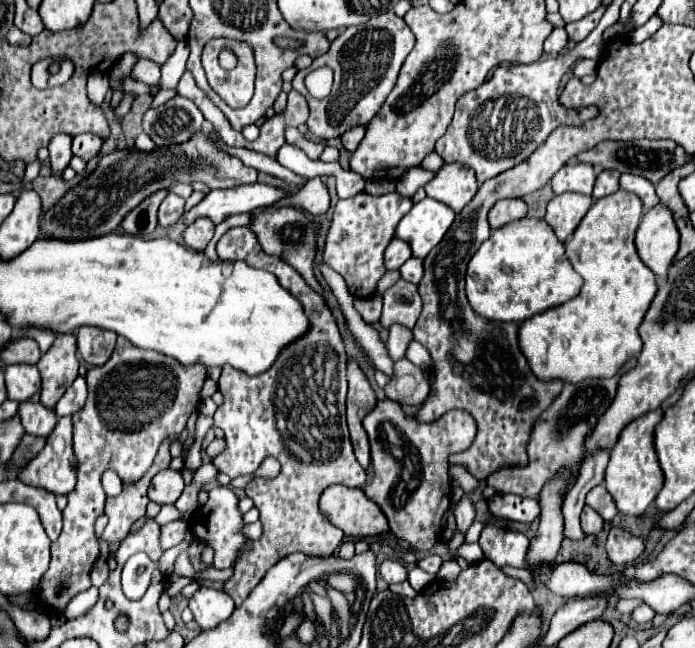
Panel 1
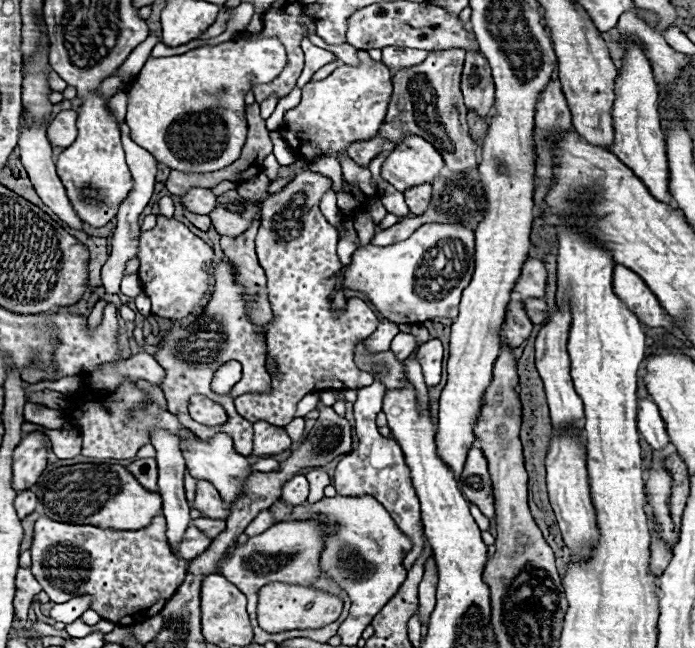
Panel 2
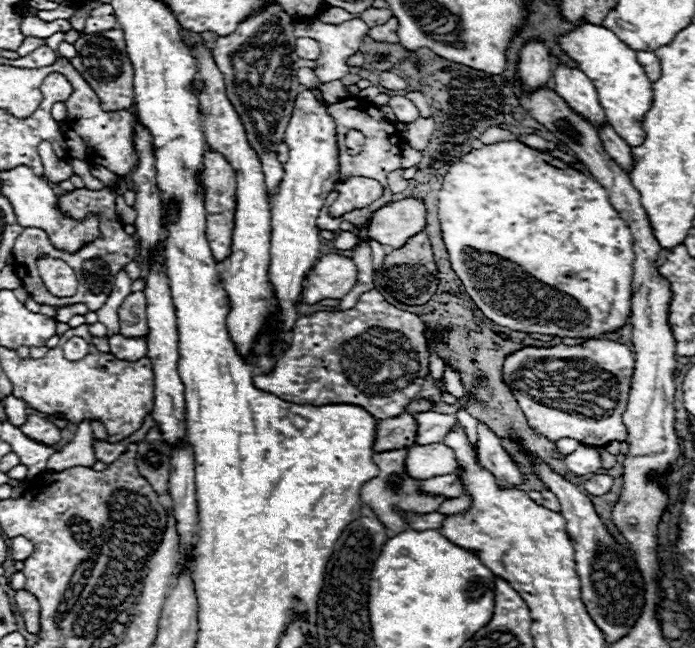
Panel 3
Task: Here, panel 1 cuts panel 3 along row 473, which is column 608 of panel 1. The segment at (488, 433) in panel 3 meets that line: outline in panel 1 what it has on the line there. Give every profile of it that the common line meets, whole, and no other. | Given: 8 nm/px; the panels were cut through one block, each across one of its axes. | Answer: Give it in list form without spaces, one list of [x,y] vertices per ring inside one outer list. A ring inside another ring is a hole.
[[[600,484],[600,486],[596,486],[596,488],[592,488],[592,490],[588,492],[586,504],[592,506],[596,512],[600,512],[606,522],[612,520],[612,518],[618,514],[616,502],[614,502],[614,498],[610,496],[610,492],[606,490],[604,484]]]

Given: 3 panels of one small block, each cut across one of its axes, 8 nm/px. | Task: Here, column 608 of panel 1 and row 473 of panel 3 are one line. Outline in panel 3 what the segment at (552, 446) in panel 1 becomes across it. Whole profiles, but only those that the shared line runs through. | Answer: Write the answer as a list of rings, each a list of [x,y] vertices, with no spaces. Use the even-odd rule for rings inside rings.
[[[390,450],[390,452],[376,452],[372,456],[372,460],[376,462],[378,466],[378,476],[368,480],[362,488],[360,488],[360,498],[364,504],[372,506],[374,514],[380,518],[380,522],[384,522],[386,528],[394,530],[396,534],[402,532],[406,528],[404,524],[404,518],[396,512],[396,508],[402,508],[402,510],[412,510],[412,512],[418,512],[418,514],[426,514],[426,512],[434,512],[440,502],[444,502],[446,498],[438,498],[438,496],[428,496],[428,494],[420,494],[416,490],[416,484],[418,480],[410,480],[406,470],[404,470],[404,458],[406,458],[406,450]]]

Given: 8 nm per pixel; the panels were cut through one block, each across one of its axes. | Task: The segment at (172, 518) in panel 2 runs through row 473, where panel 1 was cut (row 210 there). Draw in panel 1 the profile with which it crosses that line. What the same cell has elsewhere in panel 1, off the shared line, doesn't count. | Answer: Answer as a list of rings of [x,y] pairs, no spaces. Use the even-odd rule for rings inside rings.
[[[168,194],[164,198],[164,202],[160,204],[160,210],[158,210],[158,224],[160,226],[170,226],[174,222],[178,222],[184,214],[184,198],[176,196],[176,194]]]

